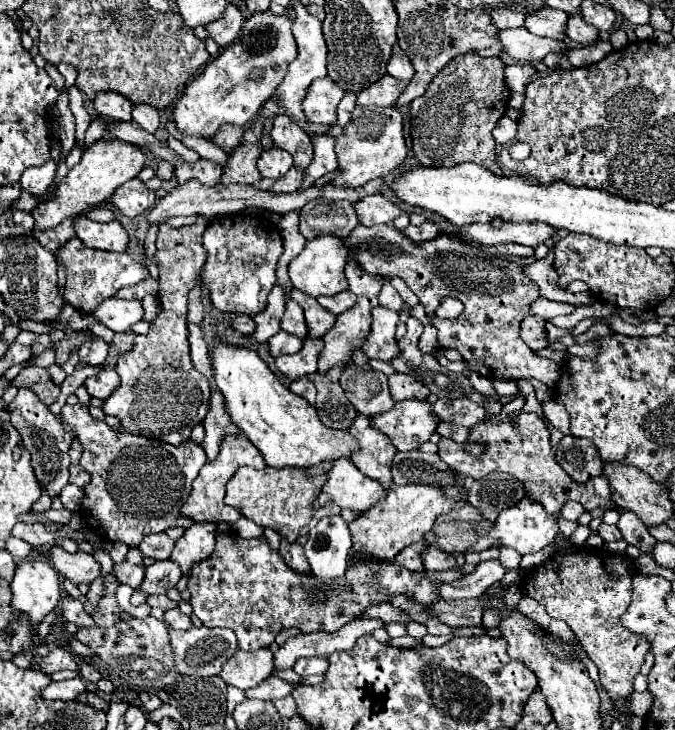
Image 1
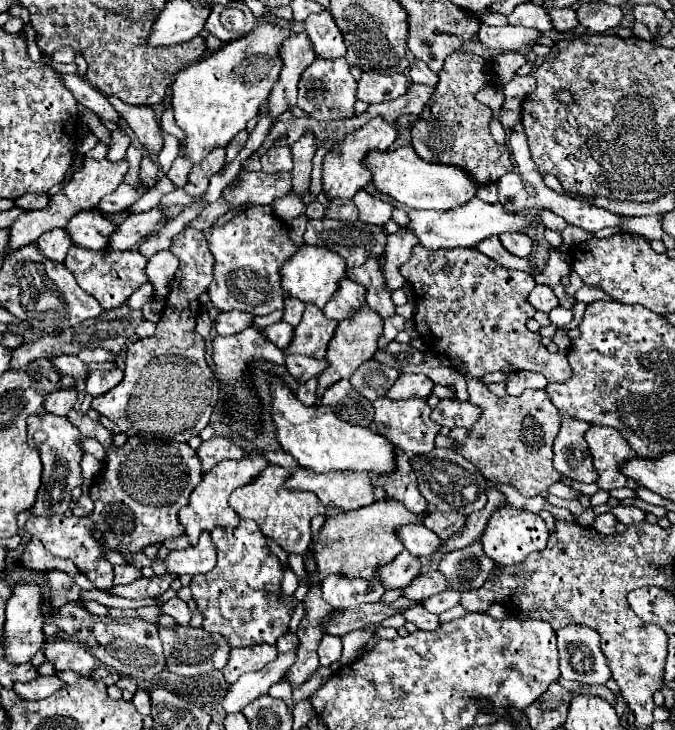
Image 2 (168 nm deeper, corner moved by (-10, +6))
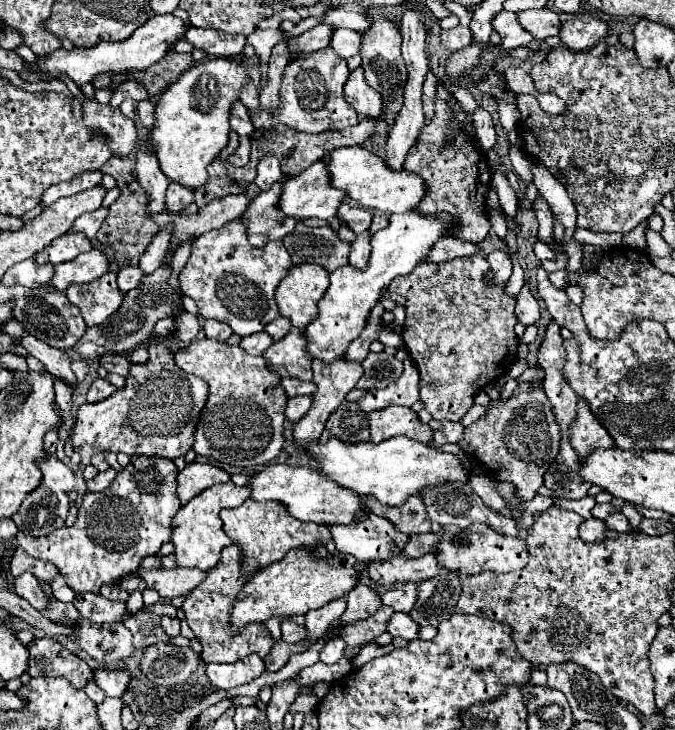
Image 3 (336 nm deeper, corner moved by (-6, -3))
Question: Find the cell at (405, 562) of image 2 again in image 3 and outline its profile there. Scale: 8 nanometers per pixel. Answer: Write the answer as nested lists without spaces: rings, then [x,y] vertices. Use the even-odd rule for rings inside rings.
[[[358,583],[348,595],[346,595],[346,611],[342,615],[342,625],[348,625],[352,621],[358,621],[358,619],[366,619],[370,617],[374,611],[378,611],[382,607],[382,601],[380,601],[380,593],[364,583]]]

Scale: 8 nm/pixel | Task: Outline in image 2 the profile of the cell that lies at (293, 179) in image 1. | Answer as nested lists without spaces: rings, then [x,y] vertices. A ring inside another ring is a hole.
[[[242,172],[238,180],[224,188],[222,198],[232,210],[244,204],[272,204],[276,198],[284,198],[290,192],[290,178],[290,172]]]

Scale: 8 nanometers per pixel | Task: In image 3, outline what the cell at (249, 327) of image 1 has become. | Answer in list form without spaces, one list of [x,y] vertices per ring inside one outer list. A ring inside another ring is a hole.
[[[208,319],[204,323],[204,331],[206,331],[206,337],[214,341],[228,341],[232,335],[232,329],[226,323],[218,323],[214,319]]]

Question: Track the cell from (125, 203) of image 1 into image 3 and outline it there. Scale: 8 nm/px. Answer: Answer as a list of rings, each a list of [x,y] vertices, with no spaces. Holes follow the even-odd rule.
[[[100,207],[96,211],[92,211],[92,213],[84,213],[84,215],[80,215],[80,219],[74,221],[70,233],[78,231],[78,233],[84,233],[86,237],[92,239],[96,235],[96,231],[100,229],[104,217],[108,217],[108,207]]]

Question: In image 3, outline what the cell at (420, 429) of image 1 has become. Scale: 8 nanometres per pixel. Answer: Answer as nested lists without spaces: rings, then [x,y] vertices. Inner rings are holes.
[[[390,405],[386,409],[370,413],[370,441],[372,443],[380,443],[396,435],[410,437],[414,441],[420,441],[422,445],[432,443],[430,425],[424,425],[410,407]]]

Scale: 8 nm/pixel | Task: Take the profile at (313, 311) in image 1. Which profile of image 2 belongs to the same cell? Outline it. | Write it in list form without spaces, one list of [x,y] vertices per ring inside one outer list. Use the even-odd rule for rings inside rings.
[[[308,304],[300,324],[294,328],[294,338],[284,350],[284,354],[324,358],[334,328],[336,324],[332,324],[332,320],[328,320],[320,308],[312,308],[312,304]]]

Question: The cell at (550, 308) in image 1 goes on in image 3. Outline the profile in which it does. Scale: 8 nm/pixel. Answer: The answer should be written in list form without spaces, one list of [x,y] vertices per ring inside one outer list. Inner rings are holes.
[[[530,285],[522,287],[522,291],[518,293],[518,299],[516,299],[516,317],[520,319],[522,325],[532,325],[532,323],[536,323],[540,319],[540,303],[532,295]]]

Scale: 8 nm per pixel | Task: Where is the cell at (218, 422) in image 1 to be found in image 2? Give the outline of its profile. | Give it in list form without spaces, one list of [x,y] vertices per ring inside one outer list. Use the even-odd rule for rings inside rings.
[[[210,438],[200,444],[196,454],[202,464],[202,474],[222,460],[240,460],[244,456],[244,452],[230,438]]]

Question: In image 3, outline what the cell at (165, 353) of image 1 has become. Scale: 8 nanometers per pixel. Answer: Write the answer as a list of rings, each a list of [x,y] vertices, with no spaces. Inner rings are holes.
[[[150,337],[148,353],[150,357],[146,363],[130,365],[130,375],[126,377],[124,389],[116,391],[112,397],[100,403],[86,403],[78,409],[72,447],[82,457],[84,465],[90,463],[90,457],[94,453],[104,453],[104,451],[114,451],[114,453],[122,451],[128,455],[162,455],[168,459],[176,459],[180,455],[186,455],[186,451],[192,447],[192,437],[196,435],[196,421],[208,399],[208,385],[196,375],[184,373],[176,365],[174,351],[168,345],[168,337]]]

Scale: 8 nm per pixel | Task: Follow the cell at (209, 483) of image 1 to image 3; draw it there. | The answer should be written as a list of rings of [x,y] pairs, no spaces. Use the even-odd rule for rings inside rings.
[[[228,481],[228,483],[212,485],[212,489],[204,489],[204,493],[196,495],[192,501],[188,501],[188,505],[184,505],[172,521],[172,525],[174,525],[172,543],[174,543],[174,555],[176,555],[178,565],[180,567],[198,567],[202,571],[212,569],[220,559],[220,551],[232,543],[232,539],[222,529],[222,521],[220,521],[218,513],[224,507],[242,505],[248,497],[250,497],[248,485],[238,487],[232,481]]]

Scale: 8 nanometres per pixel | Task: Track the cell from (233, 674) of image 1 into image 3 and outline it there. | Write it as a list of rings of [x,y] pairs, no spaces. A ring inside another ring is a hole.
[[[256,653],[236,661],[236,663],[210,663],[206,667],[208,679],[216,689],[232,689],[238,685],[246,685],[254,679],[258,679],[266,671],[266,665]]]

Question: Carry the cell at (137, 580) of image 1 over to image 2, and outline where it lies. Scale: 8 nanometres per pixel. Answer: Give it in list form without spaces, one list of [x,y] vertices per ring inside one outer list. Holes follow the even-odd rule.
[[[114,566],[114,584],[130,584],[142,578],[136,566]]]

